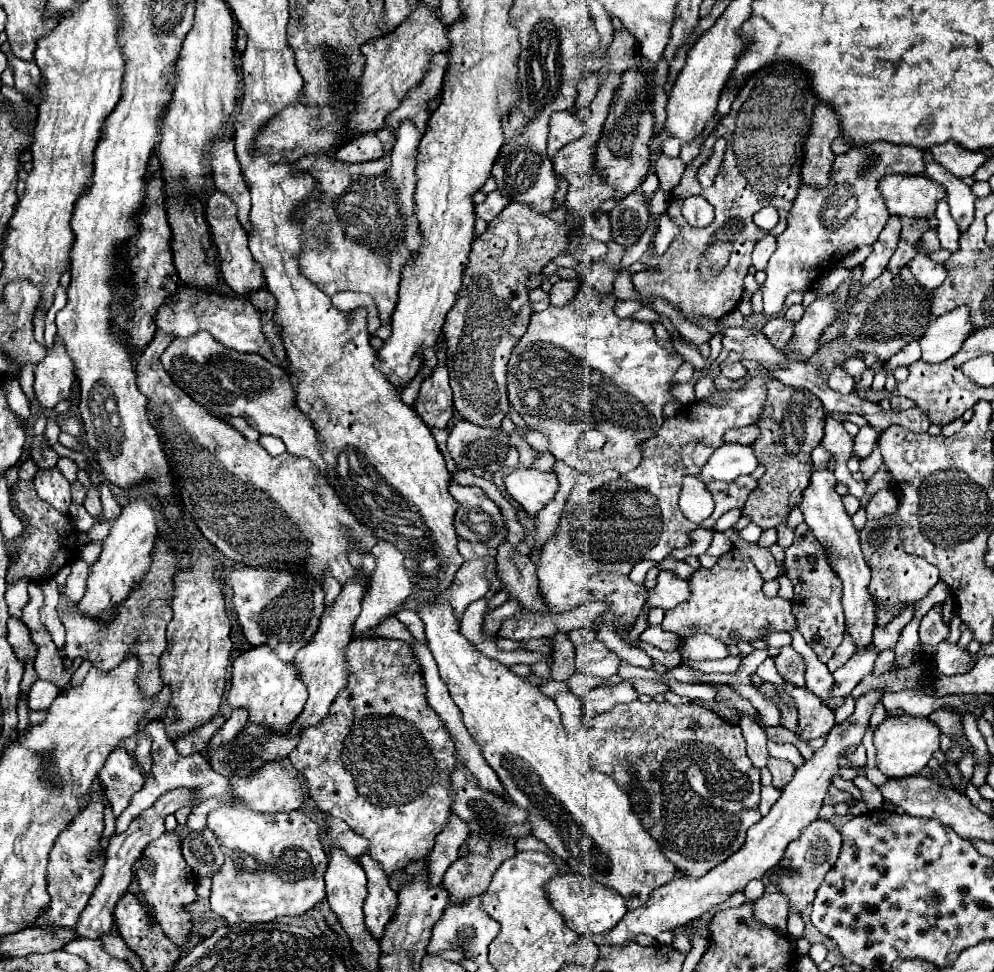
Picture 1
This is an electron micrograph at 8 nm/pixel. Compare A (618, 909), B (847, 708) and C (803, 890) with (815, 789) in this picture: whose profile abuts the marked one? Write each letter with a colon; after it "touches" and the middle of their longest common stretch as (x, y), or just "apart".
A: touches (617, 922)
B: touches (849, 716)
C: touches (796, 839)

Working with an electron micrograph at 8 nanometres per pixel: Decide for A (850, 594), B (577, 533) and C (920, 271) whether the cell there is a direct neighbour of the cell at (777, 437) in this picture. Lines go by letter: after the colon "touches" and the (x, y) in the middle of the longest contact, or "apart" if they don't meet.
A: touches (805, 488)
B: touches (763, 406)
C: apart

